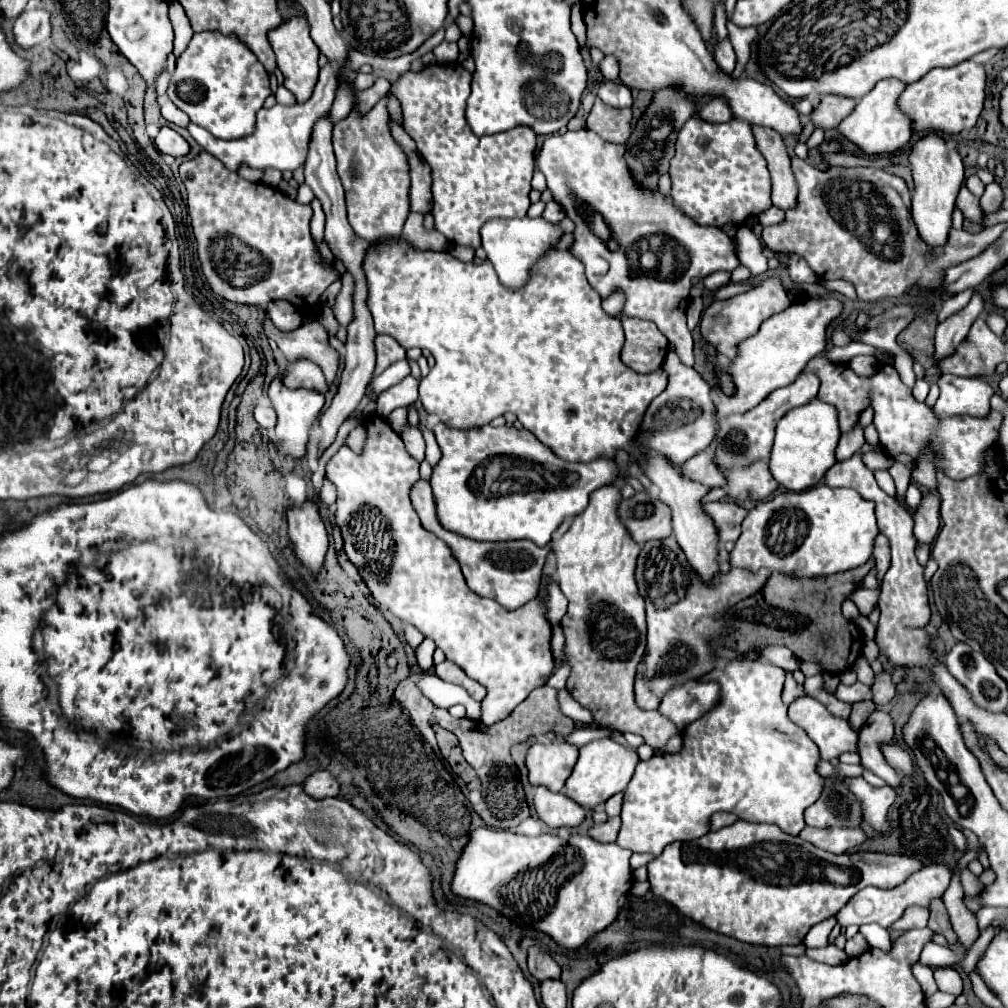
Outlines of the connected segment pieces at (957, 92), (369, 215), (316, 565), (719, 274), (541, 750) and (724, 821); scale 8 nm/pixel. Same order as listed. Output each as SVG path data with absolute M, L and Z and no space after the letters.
M974 59L958 63L948 69L934 69L924 75L918 83L906 87L900 95L900 109L914 121L914 131L938 131L938 133L960 133L976 125L984 107L986 71Z
M382 97L382 103L366 111L366 115L358 115L358 111L350 111L348 117L344 117L334 125L334 137L332 137L338 175L346 191L348 221L356 231L356 235L366 239L368 243L374 243L382 237L400 237L404 221L410 213L410 197L408 197L410 165L406 163L406 153L402 151L402 147L398 147L398 143L390 135L390 113L386 103L388 103L388 97Z
M314 501L288 507L288 535L294 543L296 557L312 571L318 573L328 551L328 533Z
M716 271L716 273L710 273L704 279L704 287L712 289L712 291L716 291L716 289L728 285L728 283L730 283L730 271Z
M566 741L560 743L534 743L528 749L526 765L532 785L546 785L550 791L562 791L578 761L578 747Z
M716 813L710 819L710 831L717 831L723 827L730 826L739 818L733 813Z

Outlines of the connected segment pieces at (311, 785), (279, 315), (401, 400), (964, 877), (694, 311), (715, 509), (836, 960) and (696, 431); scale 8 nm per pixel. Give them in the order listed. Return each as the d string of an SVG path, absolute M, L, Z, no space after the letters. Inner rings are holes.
M316 771L304 781L304 789L308 795L314 795L314 799L322 797L336 797L340 795L340 783L330 771Z
M274 301L266 307L266 313L280 331L292 331L302 325L302 315L298 313L298 309L294 309L292 303Z
M408 375L404 381L400 381L398 385L386 389L380 393L378 397L378 411L376 415L382 419L388 419L388 415L396 409L396 407L406 407L416 403L418 399L418 381Z
M964 867L964 869L960 869L960 883L962 883L962 889L966 891L966 895L978 895L982 889L984 889L984 885L978 881L978 877L968 869L968 867Z
M702 297L692 298L686 310L687 326L691 331L699 325L702 310L704 310Z
M712 501L704 507L710 517L716 521L716 527L720 529L720 541L736 541L740 535L740 523L748 515L746 509L732 501Z
M826 945L826 947L818 947L818 949L808 949L806 955L816 961L822 961L822 963L830 963L830 965L842 965L848 961L848 955L838 949L836 945Z
M674 351L666 355L664 367L670 375L670 381L668 387L648 407L640 429L640 441L642 445L664 453L672 463L682 465L686 463L686 459L708 449L718 431L718 419L714 419L714 401L710 395L710 385L696 369L686 367Z

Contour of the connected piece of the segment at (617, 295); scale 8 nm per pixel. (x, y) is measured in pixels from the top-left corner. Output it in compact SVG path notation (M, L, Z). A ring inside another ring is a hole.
M614 291L610 297L602 299L602 309L606 311L606 315L620 319L622 317L624 301L626 301L626 295L622 295L622 291Z

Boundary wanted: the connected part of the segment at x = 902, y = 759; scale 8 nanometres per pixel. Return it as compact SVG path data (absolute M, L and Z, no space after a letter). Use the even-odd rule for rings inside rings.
M890 741L890 743L886 743L886 745L882 745L882 751L884 751L884 755L886 755L886 759L890 761L890 765L898 771L898 773L904 773L904 775L912 775L912 759L910 759L910 755L902 749L902 747L898 747L894 741Z

